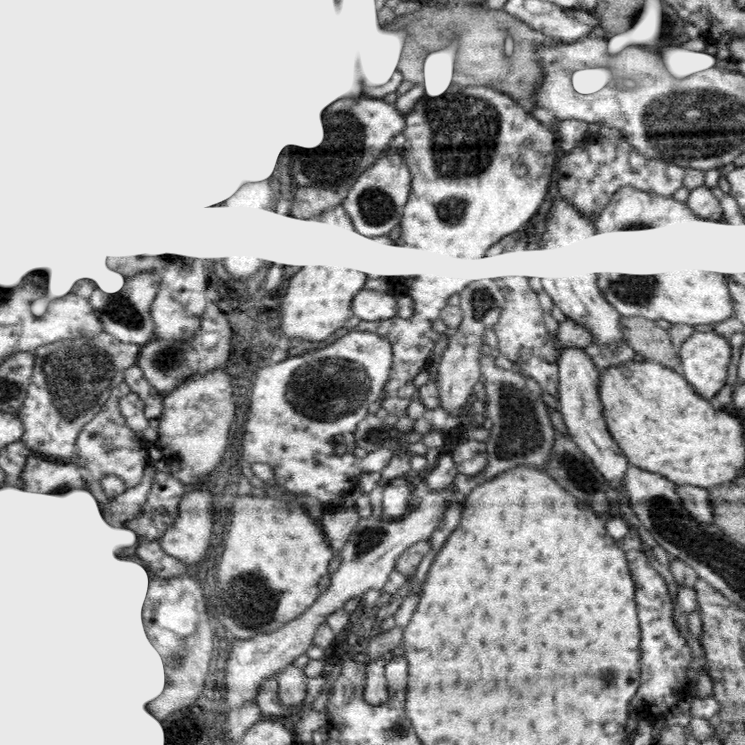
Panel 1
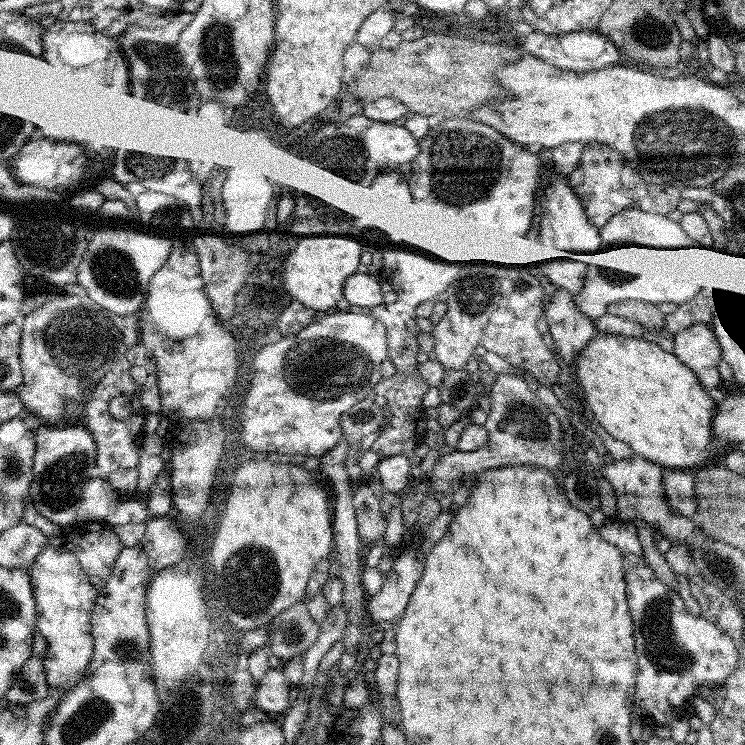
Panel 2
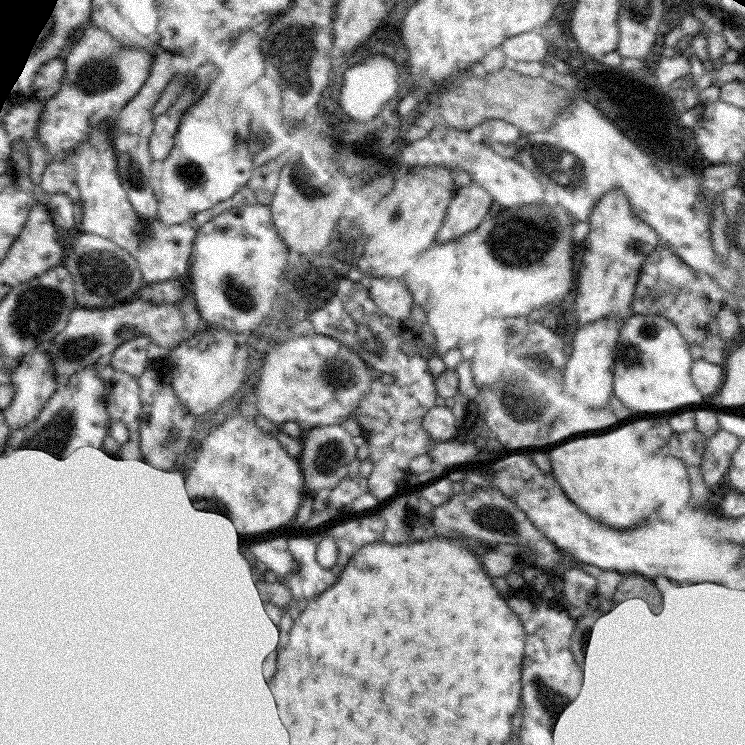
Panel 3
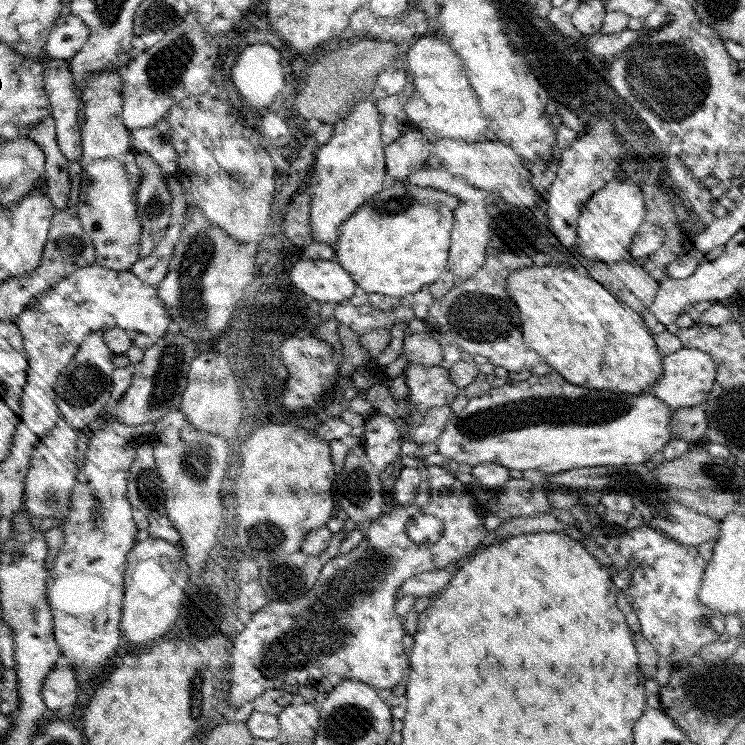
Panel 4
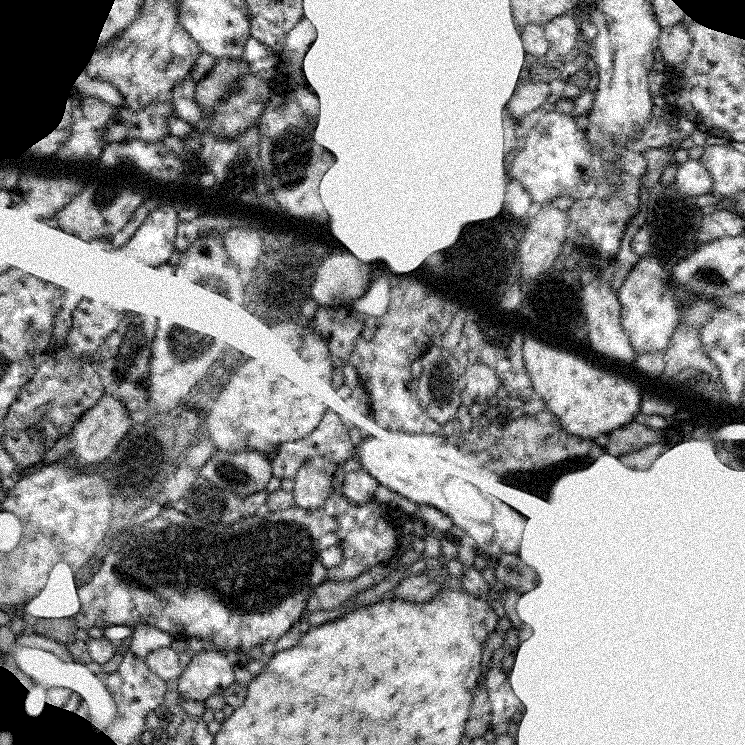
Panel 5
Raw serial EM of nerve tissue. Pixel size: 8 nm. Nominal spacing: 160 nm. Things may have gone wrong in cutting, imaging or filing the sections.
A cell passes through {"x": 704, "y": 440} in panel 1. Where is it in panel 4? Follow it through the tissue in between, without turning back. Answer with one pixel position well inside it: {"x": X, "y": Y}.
{"x": 585, "y": 333}

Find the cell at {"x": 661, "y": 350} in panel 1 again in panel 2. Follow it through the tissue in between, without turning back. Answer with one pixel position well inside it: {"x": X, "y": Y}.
{"x": 649, "y": 316}

